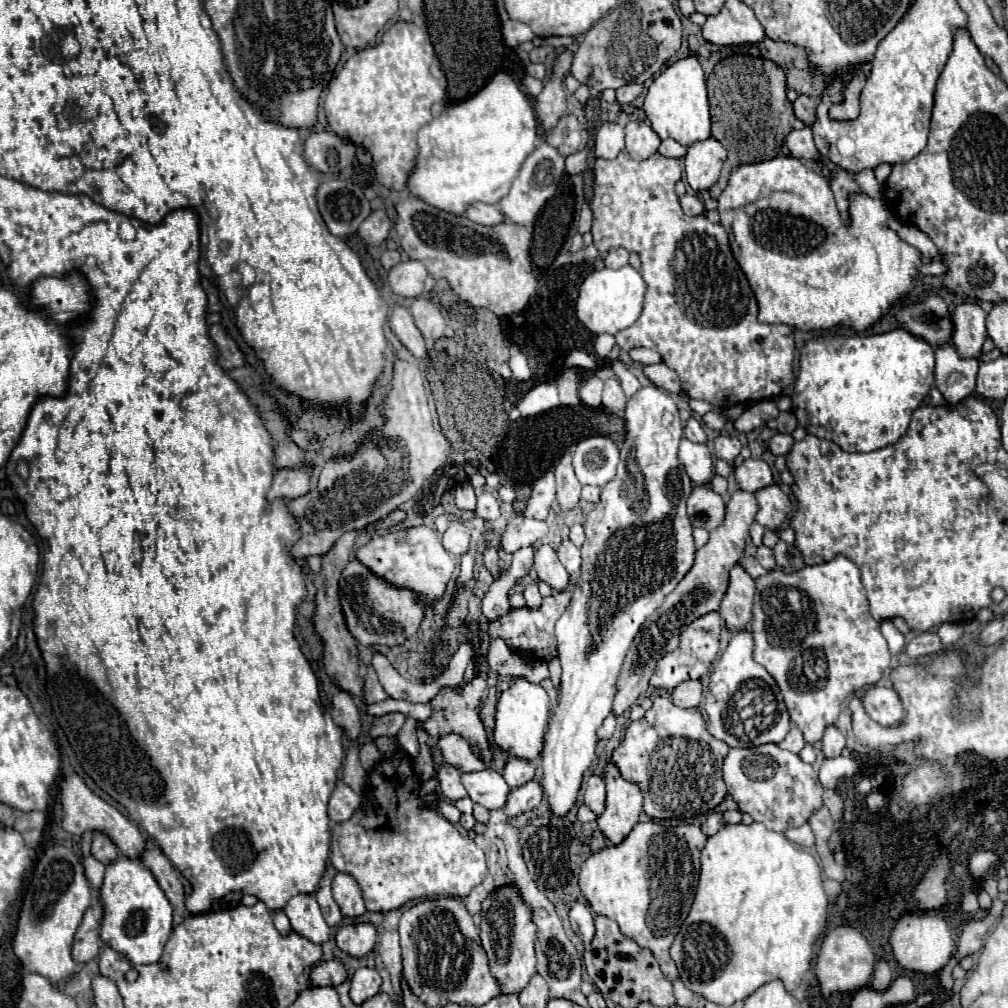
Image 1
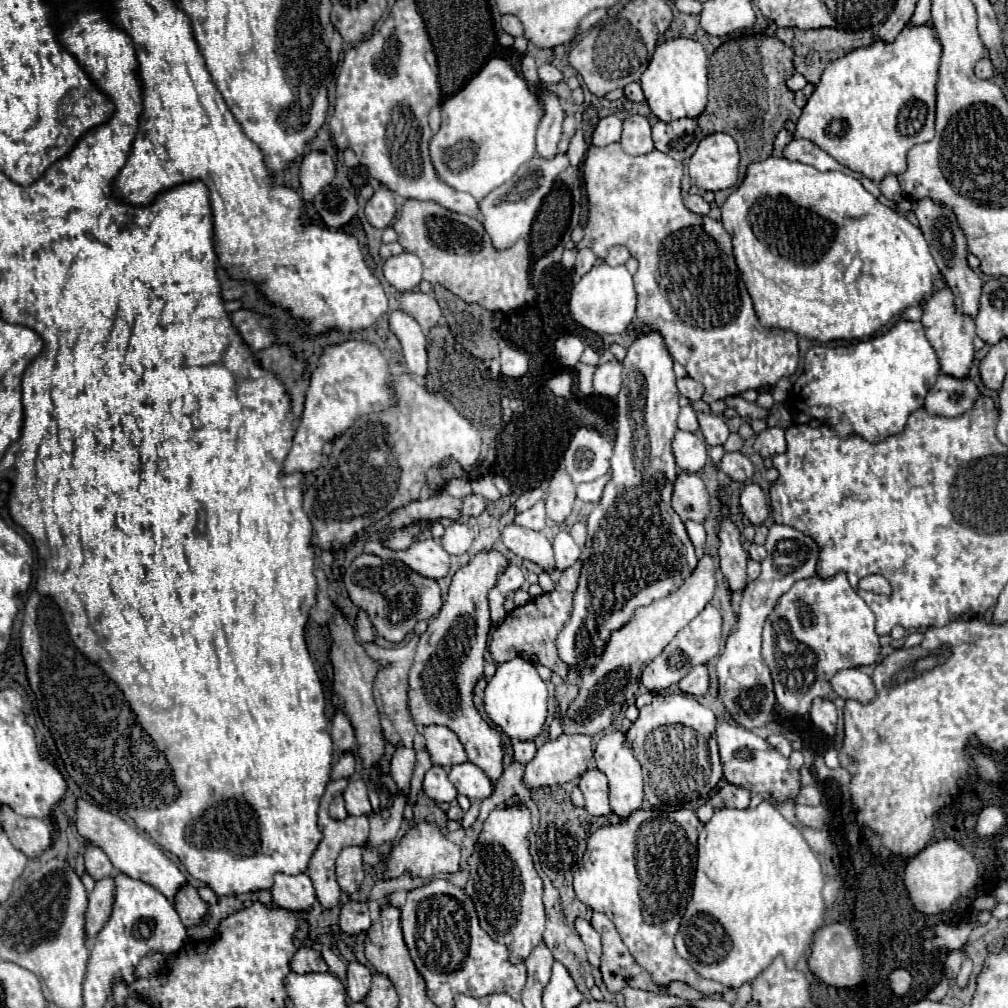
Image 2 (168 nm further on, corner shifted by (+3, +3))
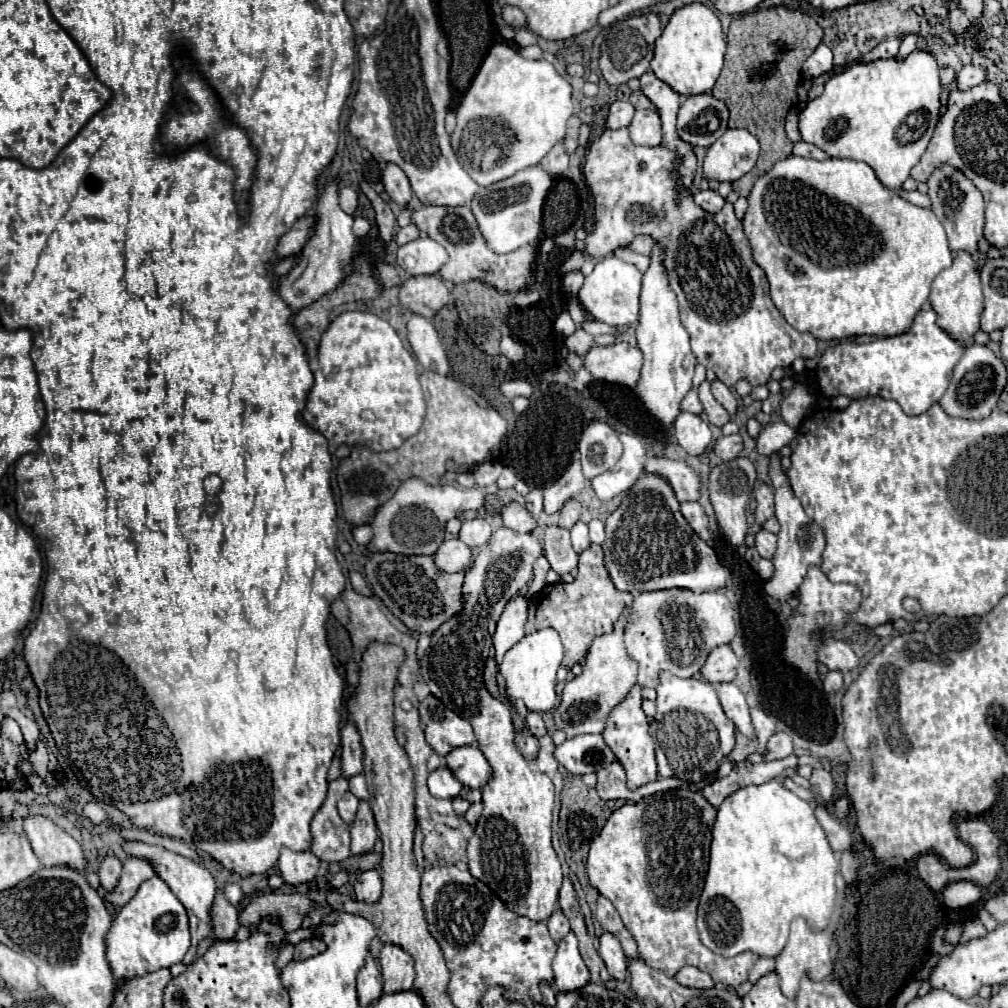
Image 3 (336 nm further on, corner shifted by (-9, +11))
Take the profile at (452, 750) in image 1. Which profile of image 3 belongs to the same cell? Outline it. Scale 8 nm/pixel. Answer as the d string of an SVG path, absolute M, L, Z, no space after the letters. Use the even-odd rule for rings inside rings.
M428 694L424 700L420 700L418 714L420 722L424 724L426 742L436 754L446 756L452 748L474 744L474 732L468 720L446 708L436 696Z

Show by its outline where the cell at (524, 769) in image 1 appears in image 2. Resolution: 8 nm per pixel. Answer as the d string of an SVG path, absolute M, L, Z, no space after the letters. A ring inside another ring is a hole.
M512 742L512 748L514 748L514 762L520 764L528 764L536 752L534 742Z

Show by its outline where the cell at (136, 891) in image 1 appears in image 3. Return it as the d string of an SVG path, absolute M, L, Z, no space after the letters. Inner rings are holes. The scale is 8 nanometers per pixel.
M154 876L146 880L136 896L120 908L114 918L114 924L106 936L108 962L116 980L130 980L134 976L146 976L160 968L170 968L172 964L182 962L184 954L190 948L190 930L188 916L180 900L172 894L168 884Z

